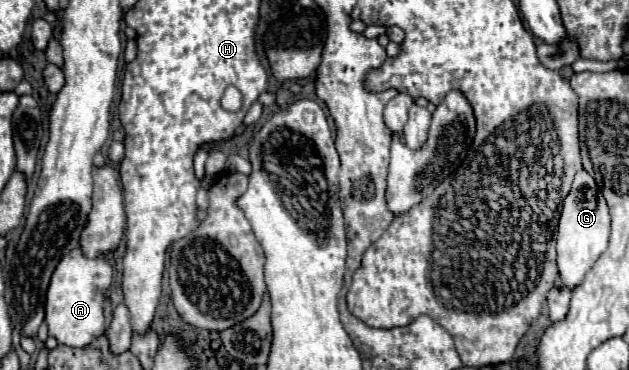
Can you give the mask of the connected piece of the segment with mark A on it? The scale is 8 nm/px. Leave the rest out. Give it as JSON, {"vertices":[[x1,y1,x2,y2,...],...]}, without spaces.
{"vertices":[[80,249,66,253,56,265,46,293,46,323,50,335,56,337,58,343,70,347,86,347,88,343,98,339,98,335,106,331,102,303,110,283,112,267,104,257,86,259]]}

